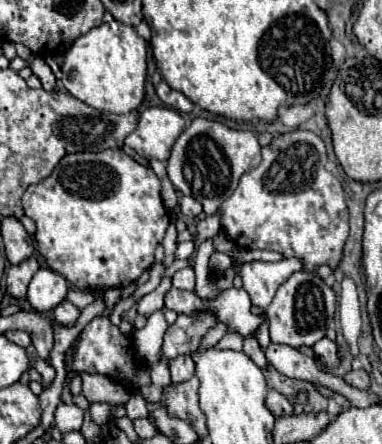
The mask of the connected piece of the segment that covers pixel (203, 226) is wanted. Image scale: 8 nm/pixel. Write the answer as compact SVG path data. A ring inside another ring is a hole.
M215 213L211 217L205 217L197 223L197 239L205 241L209 237L215 237L221 231L221 213Z

